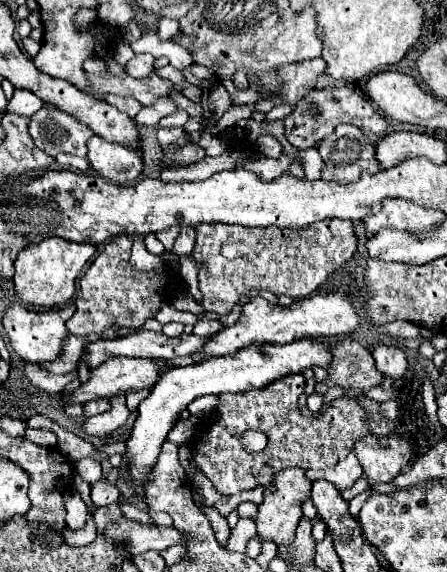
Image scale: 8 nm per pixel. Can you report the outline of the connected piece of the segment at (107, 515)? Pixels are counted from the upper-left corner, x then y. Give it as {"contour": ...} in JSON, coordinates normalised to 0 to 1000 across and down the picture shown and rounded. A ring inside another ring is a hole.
{"contour":[[[251,879],[251,883],[237,883],[237,886],[224,886],[210,900],[210,911],[219,918],[219,928],[228,925],[228,918],[242,918],[242,911],[260,911],[268,907],[273,893],[268,893],[268,883],[264,879]]]}

